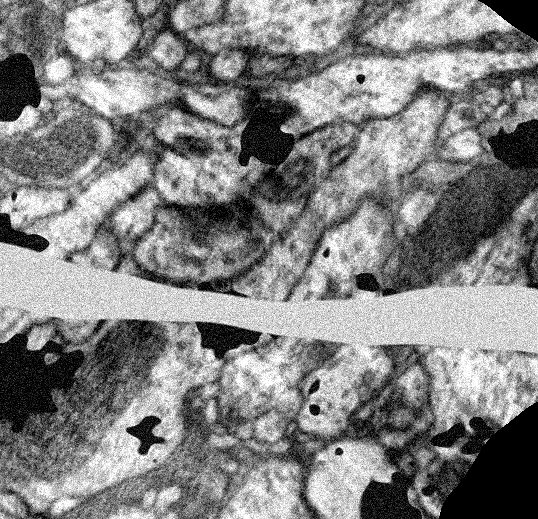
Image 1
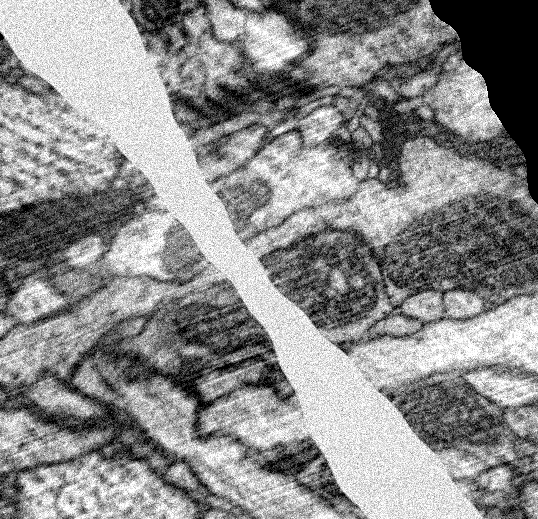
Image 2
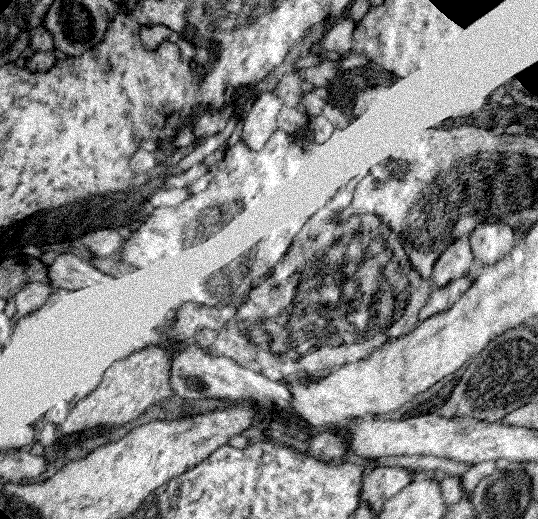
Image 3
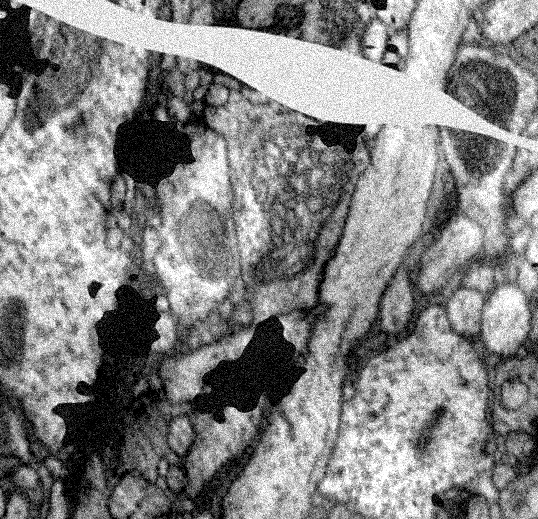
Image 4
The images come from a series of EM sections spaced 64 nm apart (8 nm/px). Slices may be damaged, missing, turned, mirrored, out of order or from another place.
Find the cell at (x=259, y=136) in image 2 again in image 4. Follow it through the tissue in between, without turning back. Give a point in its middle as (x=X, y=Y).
(x=152, y=243)

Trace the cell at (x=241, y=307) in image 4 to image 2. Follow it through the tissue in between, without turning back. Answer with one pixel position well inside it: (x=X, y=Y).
(x=131, y=327)

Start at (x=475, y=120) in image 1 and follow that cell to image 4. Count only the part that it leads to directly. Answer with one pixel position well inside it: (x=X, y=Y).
(x=181, y=433)

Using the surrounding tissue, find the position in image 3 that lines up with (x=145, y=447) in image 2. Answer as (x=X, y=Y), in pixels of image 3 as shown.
(x=270, y=432)

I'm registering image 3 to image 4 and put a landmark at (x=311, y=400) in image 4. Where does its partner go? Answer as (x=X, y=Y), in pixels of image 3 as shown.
(x=206, y=425)

